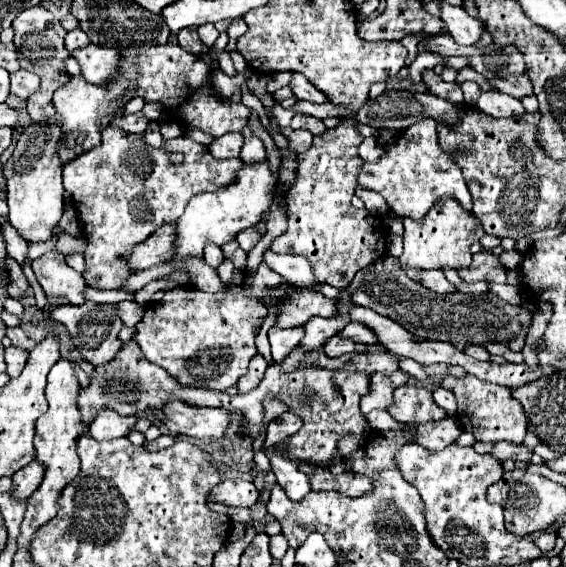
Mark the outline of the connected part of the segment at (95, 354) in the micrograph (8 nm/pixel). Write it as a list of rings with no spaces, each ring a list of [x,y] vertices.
[[[86,300],[86,304],[80,304],[80,306],[60,306],[50,316],[54,316],[58,324],[66,324],[66,330],[74,334],[72,336],[74,346],[94,368],[108,364],[116,356],[116,352],[122,348],[122,342],[118,340],[118,332],[124,324],[118,316],[116,304],[96,304]]]

